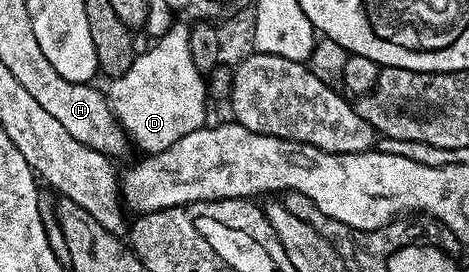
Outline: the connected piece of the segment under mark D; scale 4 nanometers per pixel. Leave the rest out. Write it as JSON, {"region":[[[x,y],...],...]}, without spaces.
{"region":[[[175,21],[162,38],[153,43],[151,50],[143,54],[141,51],[135,57],[128,72],[109,83],[110,111],[126,131],[127,139],[147,155],[164,152],[182,136],[207,125],[207,81],[203,71],[192,64],[192,52],[188,52],[189,35],[190,26]]]}

